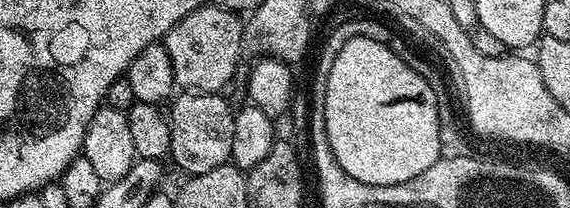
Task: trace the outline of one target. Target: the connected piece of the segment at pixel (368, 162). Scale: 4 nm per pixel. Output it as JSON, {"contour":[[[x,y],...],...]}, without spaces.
{"contour":[[[371,34],[349,38],[333,58],[332,68],[326,76],[325,130],[329,146],[345,174],[369,186],[392,186],[429,170],[429,166],[440,158],[440,141],[436,137],[435,104],[424,73],[411,69],[387,42],[379,40]]]}

